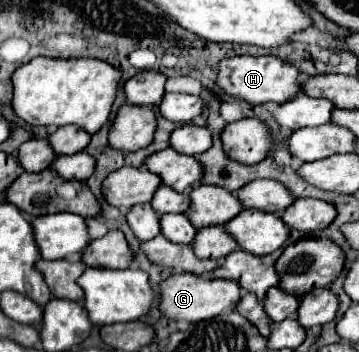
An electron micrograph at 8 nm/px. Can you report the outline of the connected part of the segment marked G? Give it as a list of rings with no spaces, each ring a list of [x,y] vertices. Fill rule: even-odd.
[[[174,274],[160,284],[160,290],[162,290],[162,304],[160,304],[162,314],[172,320],[188,320],[188,322],[208,320],[212,316],[218,316],[220,312],[234,310],[242,298],[242,288],[234,280],[218,280],[204,276],[200,278],[196,274]]]

